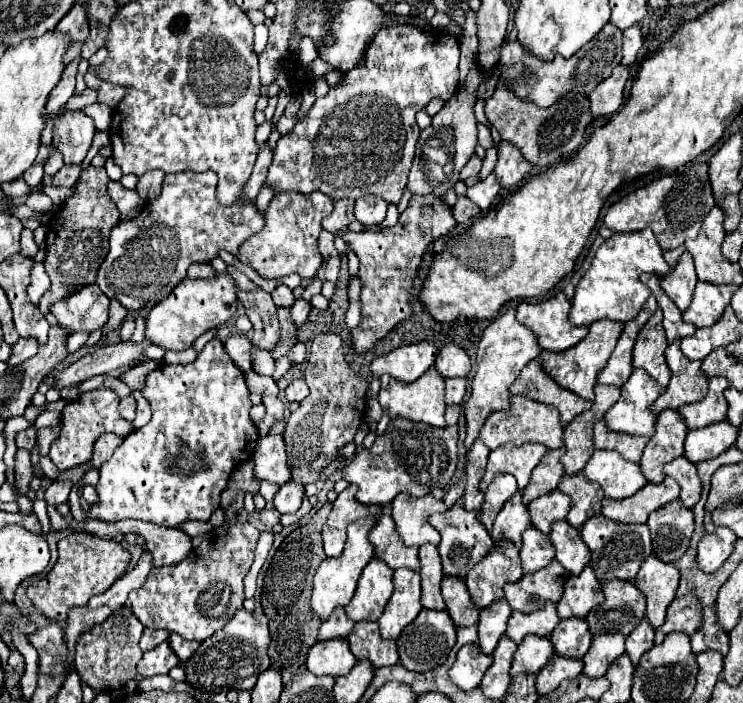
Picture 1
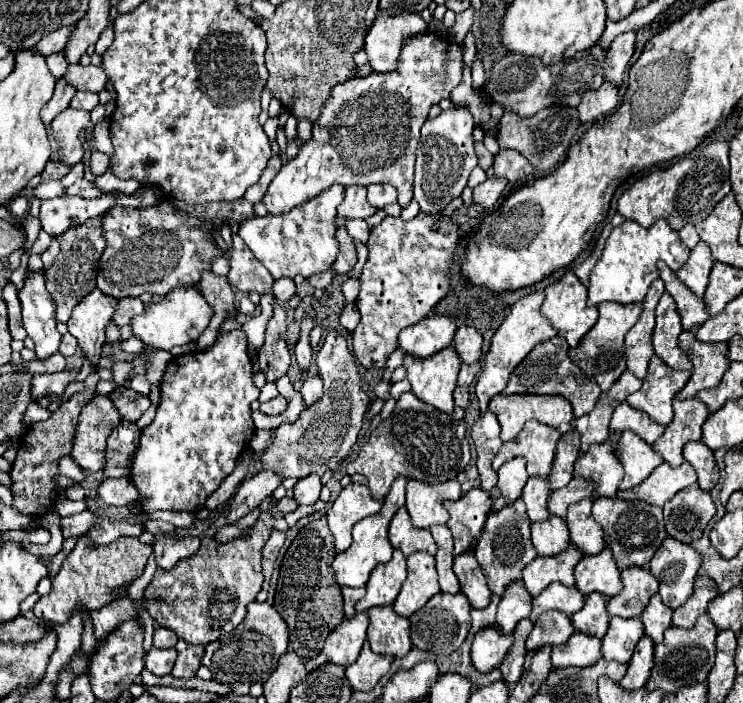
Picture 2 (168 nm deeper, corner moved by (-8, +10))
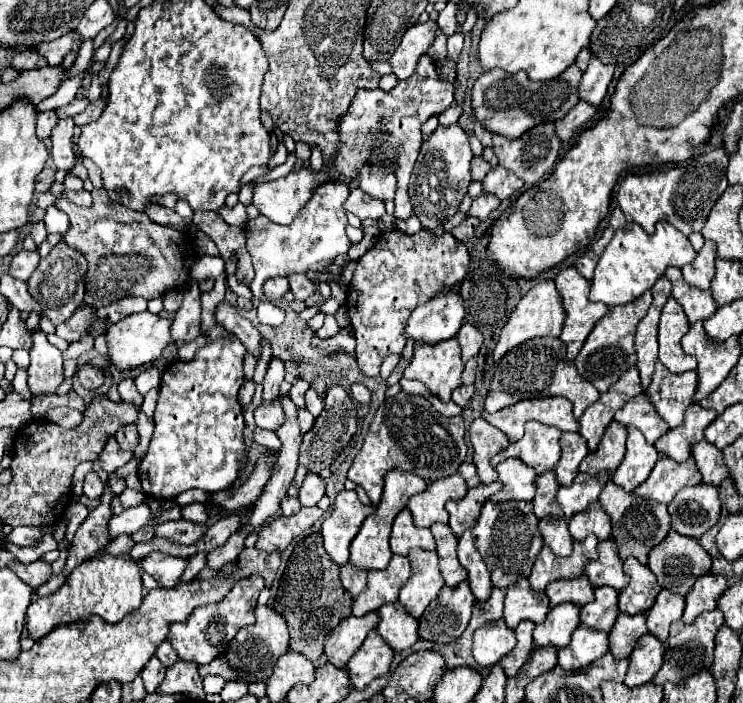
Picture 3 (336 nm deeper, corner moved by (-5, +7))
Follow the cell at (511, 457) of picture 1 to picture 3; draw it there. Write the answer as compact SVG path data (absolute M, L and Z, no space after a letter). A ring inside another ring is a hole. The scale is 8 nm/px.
M527 421L523 439L511 443L507 449L491 457L491 465L497 467L501 461L509 457L517 457L525 465L533 467L537 475L551 471L557 465L559 455L561 455L559 437L561 437L559 429L543 425L539 421Z

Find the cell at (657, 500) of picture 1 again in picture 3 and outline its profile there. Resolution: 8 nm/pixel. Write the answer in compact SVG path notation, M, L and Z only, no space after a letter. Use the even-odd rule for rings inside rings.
M659 459L651 475L633 493L667 505L671 503L677 491L681 491L687 485L697 485L697 483L701 483L701 473L697 471L697 465L693 459L687 459L685 463Z

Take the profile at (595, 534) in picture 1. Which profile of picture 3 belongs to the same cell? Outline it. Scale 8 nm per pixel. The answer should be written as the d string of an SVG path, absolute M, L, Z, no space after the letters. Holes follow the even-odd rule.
M609 481L603 487L603 491L599 495L599 503L611 519L611 539L617 543L619 557L623 561L627 557L635 557L645 565L649 551L653 547L657 547L657 543L661 543L665 539L665 535L669 533L669 529L671 529L667 505L637 497L635 493L627 493L621 487L617 487L613 481Z

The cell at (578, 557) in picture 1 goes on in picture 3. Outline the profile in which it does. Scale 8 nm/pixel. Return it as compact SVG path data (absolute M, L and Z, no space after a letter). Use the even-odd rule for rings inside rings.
M593 503L589 511L581 511L569 519L569 533L575 541L585 539L589 533L597 535L599 541L605 541L611 537L611 521L601 509L601 505Z

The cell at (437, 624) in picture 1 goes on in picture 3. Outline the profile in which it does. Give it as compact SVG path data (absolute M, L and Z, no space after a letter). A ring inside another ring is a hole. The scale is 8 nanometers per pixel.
M463 581L455 589L443 587L419 617L419 637L433 643L453 643L467 629L475 597Z

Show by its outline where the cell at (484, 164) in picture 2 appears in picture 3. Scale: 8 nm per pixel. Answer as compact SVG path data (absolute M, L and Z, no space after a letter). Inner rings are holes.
M475 157L475 159L471 161L471 175L473 175L475 181L485 179L485 175L487 175L489 169L491 169L491 165L489 165L483 157Z

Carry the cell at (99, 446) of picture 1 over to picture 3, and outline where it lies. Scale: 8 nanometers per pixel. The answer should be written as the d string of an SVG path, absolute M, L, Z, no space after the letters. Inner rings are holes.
M125 425L125 427L121 427L121 431L117 431L115 439L117 439L117 443L119 443L119 447L121 447L123 451L133 453L135 447L139 445L139 433L137 433L137 427L135 427L135 425Z

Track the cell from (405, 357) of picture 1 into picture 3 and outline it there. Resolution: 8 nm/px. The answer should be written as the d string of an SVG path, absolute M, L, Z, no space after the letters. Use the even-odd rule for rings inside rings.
M445 291L417 307L405 325L407 339L437 345L457 335L463 325L463 301L457 291Z

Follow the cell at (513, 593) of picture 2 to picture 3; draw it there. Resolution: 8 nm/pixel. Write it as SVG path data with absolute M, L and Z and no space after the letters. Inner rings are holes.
M519 579L507 587L503 621L509 629L515 629L519 621L541 623L549 611L549 599L543 593L531 589L527 579Z

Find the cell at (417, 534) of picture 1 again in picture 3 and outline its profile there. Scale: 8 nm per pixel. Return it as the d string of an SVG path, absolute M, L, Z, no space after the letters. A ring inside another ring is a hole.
M459 473L449 479L439 479L427 485L427 491L417 493L409 499L407 509L413 515L413 523L417 527L431 527L433 523L447 523L449 515L445 511L445 503L451 499L463 499L467 493L467 485Z

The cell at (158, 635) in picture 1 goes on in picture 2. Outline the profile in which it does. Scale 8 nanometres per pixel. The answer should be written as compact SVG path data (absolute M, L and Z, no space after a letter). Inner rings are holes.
M162 626L154 630L154 646L156 648L174 648L176 642L178 642L178 636L174 632L168 632Z

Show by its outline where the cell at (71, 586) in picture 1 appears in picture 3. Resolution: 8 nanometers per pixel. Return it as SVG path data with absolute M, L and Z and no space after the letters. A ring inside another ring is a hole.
M101 553L91 559L85 559L71 571L67 581L55 593L37 597L31 601L31 605L27 609L29 635L33 639L41 639L59 623L85 619L89 615L99 615L101 619L105 619L109 623L117 623L127 613L135 611L141 605L141 599L143 599L141 589L143 589L141 565L133 563L131 555L123 553L123 555L115 557L115 555Z

